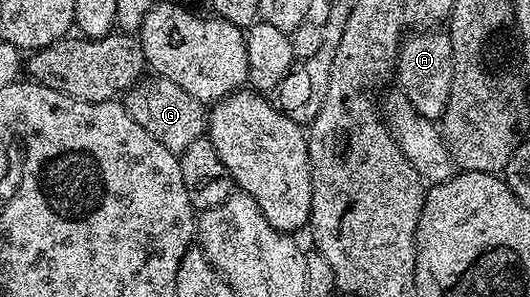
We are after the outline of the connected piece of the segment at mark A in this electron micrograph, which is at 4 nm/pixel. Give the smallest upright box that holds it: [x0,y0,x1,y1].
[394,28,453,120]

